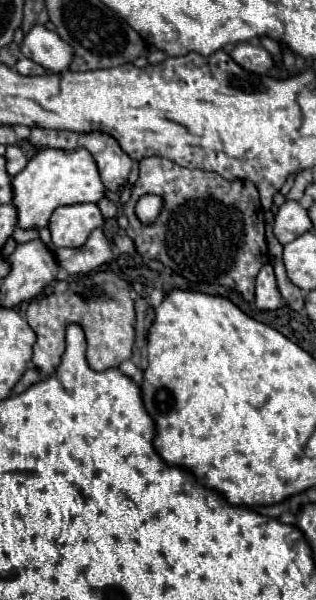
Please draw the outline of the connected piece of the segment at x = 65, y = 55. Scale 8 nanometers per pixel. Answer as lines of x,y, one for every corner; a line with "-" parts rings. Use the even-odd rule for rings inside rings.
43,25
31,27
21,43
21,53
53,73
67,69
73,57
73,49
69,49
55,31
49,31

